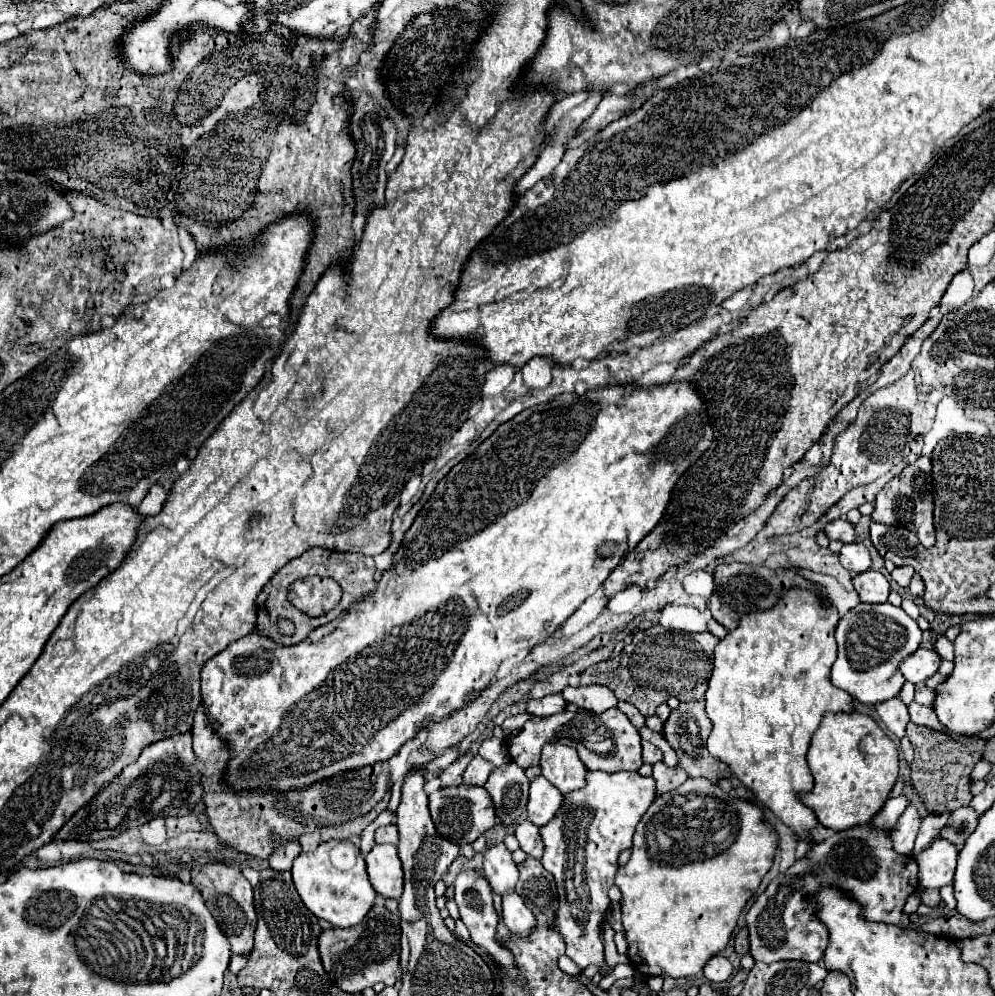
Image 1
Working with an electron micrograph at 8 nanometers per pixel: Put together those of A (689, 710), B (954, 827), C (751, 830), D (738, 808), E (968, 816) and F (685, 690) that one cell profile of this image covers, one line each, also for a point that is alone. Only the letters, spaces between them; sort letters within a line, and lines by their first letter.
A
B E
C D
F

